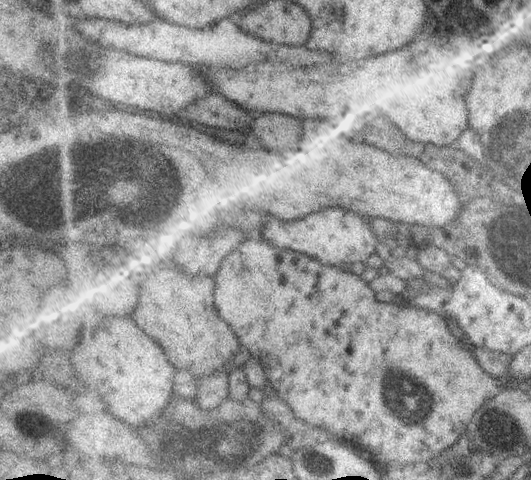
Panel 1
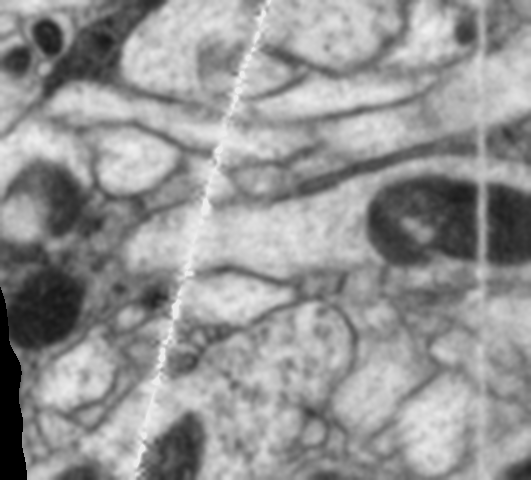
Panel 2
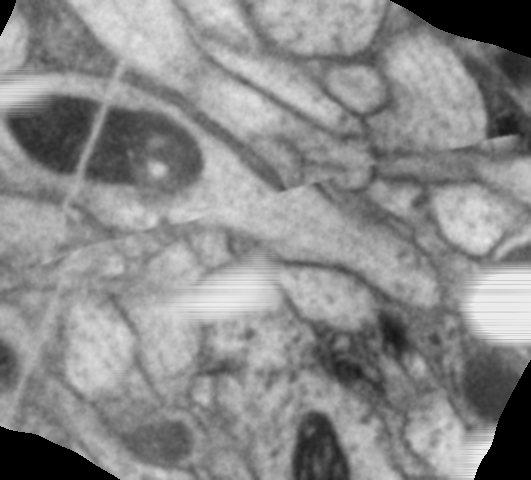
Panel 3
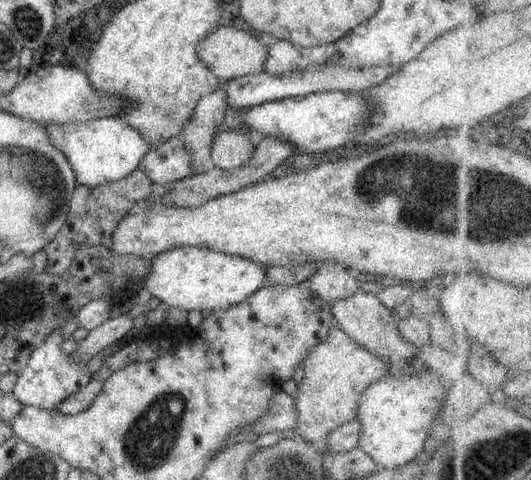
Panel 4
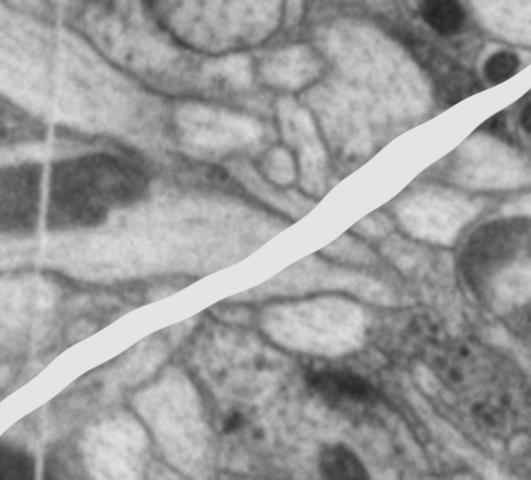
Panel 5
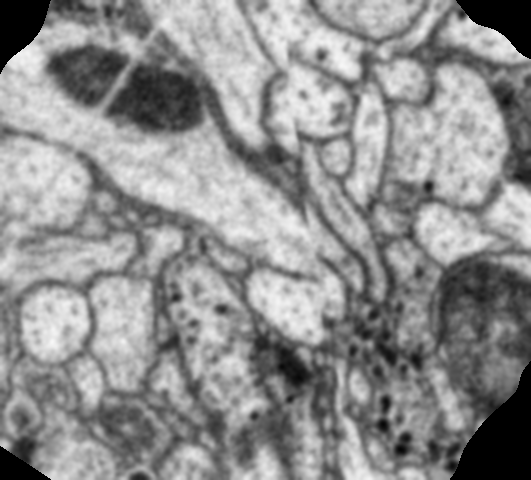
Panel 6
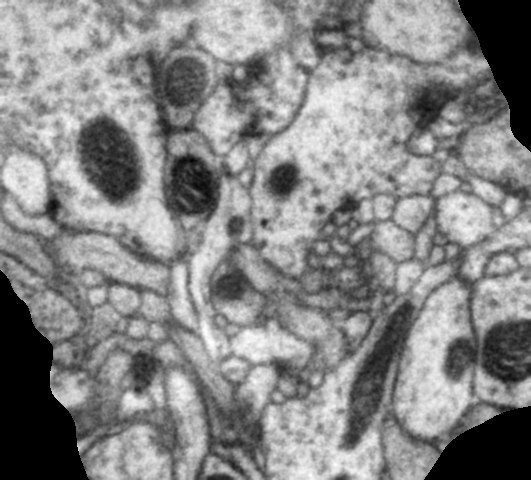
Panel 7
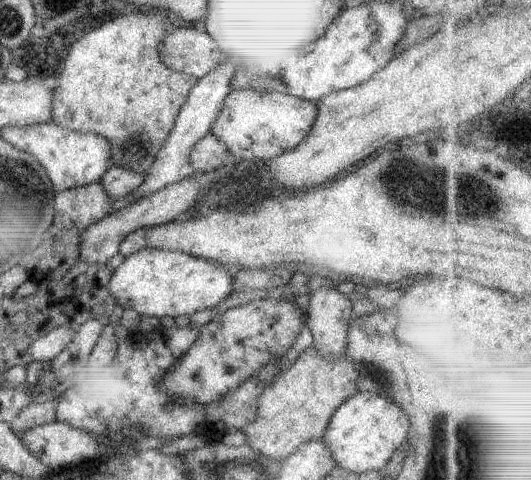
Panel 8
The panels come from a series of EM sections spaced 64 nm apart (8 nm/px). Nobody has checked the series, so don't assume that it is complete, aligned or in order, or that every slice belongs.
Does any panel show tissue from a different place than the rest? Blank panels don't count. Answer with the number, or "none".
7

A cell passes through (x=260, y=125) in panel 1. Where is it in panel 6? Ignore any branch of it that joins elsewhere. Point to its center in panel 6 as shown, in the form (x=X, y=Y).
(x=337, y=157)

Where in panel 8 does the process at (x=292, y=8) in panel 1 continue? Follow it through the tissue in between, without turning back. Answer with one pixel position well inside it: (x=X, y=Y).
(x=189, y=50)

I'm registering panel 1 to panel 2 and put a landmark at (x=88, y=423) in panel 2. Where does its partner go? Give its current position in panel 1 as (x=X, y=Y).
(x=489, y=365)

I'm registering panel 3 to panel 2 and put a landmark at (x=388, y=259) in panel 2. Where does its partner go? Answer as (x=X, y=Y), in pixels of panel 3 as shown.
(x=165, y=210)

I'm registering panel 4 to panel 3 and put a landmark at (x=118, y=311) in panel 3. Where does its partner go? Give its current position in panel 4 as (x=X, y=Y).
(x=396, y=372)

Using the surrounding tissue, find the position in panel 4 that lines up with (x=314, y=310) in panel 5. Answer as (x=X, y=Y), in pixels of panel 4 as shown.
(x=202, y=264)

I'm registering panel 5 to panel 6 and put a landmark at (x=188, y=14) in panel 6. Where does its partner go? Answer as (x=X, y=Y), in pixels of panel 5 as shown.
(x=72, y=98)

